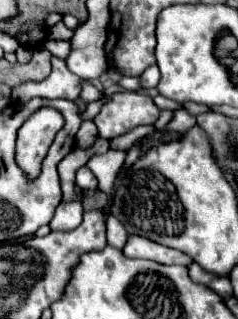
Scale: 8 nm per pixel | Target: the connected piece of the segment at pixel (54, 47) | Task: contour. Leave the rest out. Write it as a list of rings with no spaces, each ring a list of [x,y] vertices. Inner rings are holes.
[[[45,40],[45,44],[43,44],[53,56],[57,56],[57,58],[61,58],[61,60],[65,60],[67,56],[69,56],[69,52],[71,52],[71,44],[69,42],[61,42],[61,40]]]

